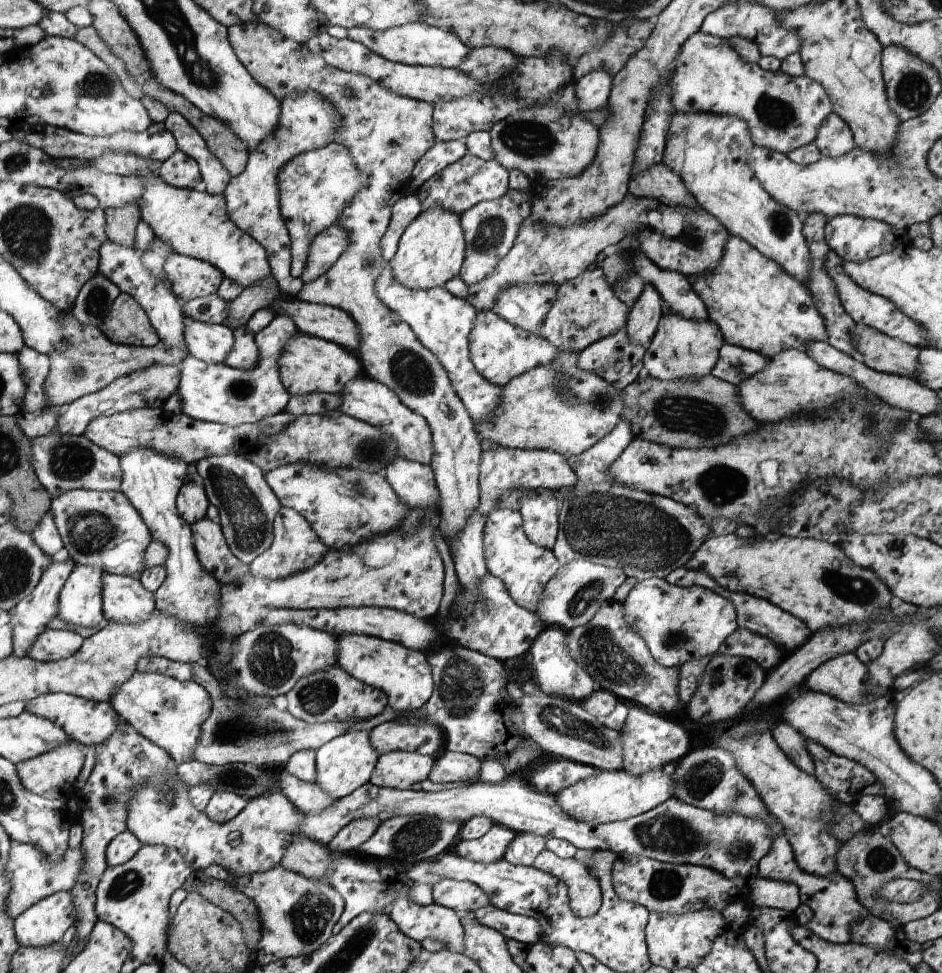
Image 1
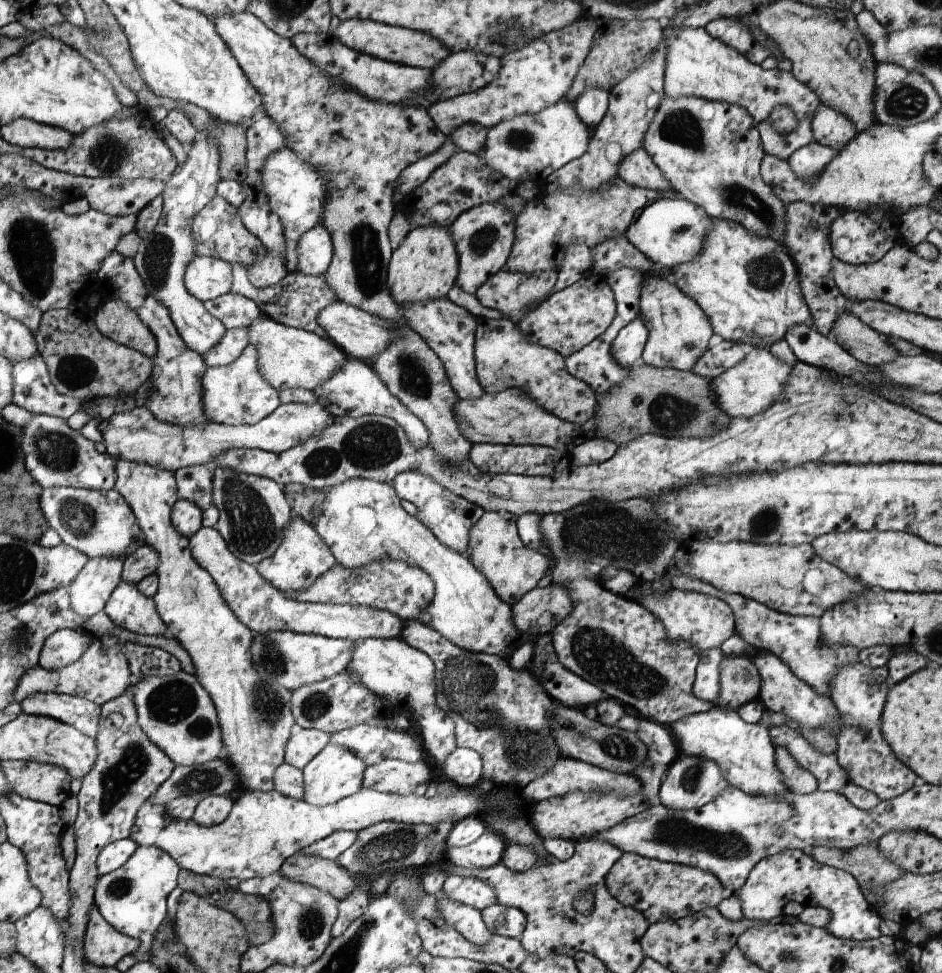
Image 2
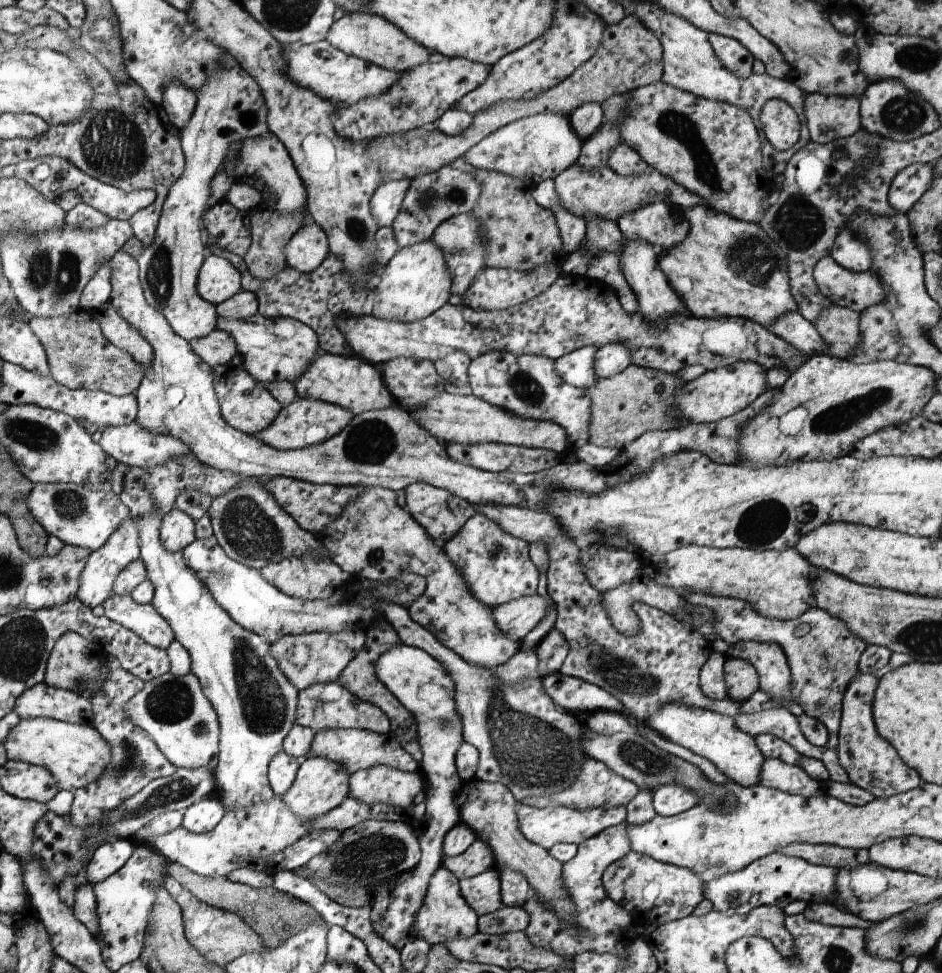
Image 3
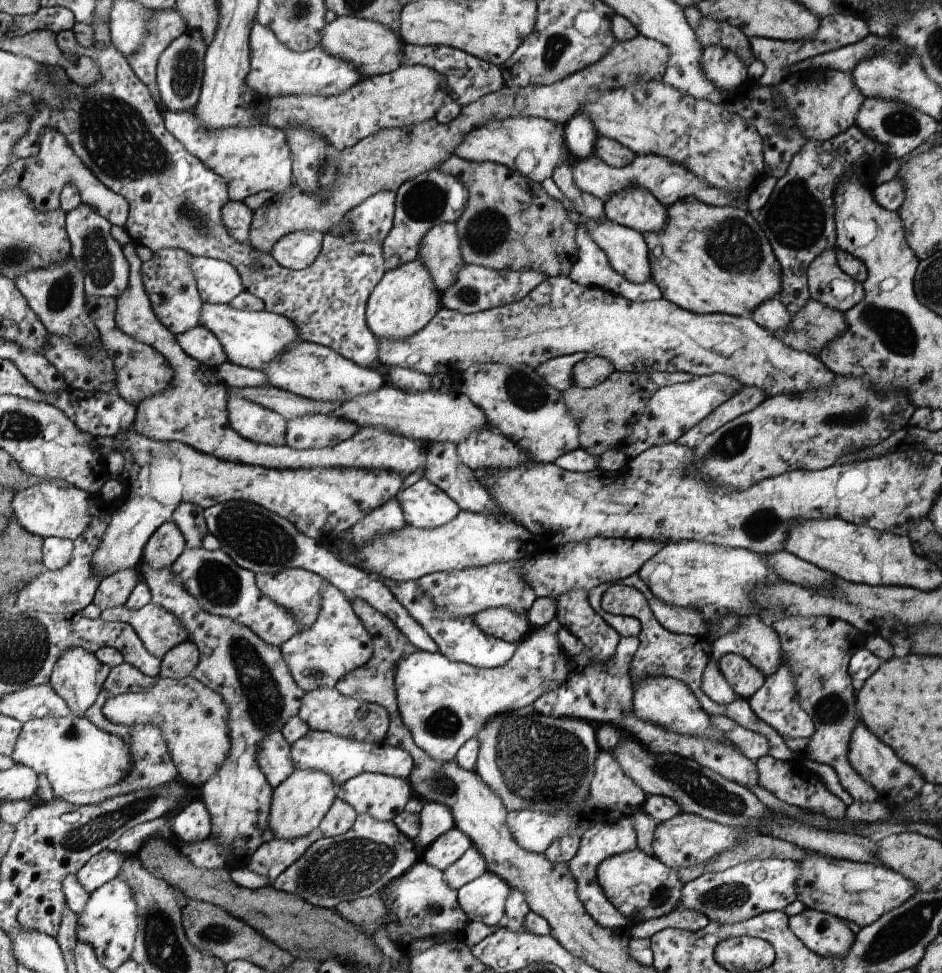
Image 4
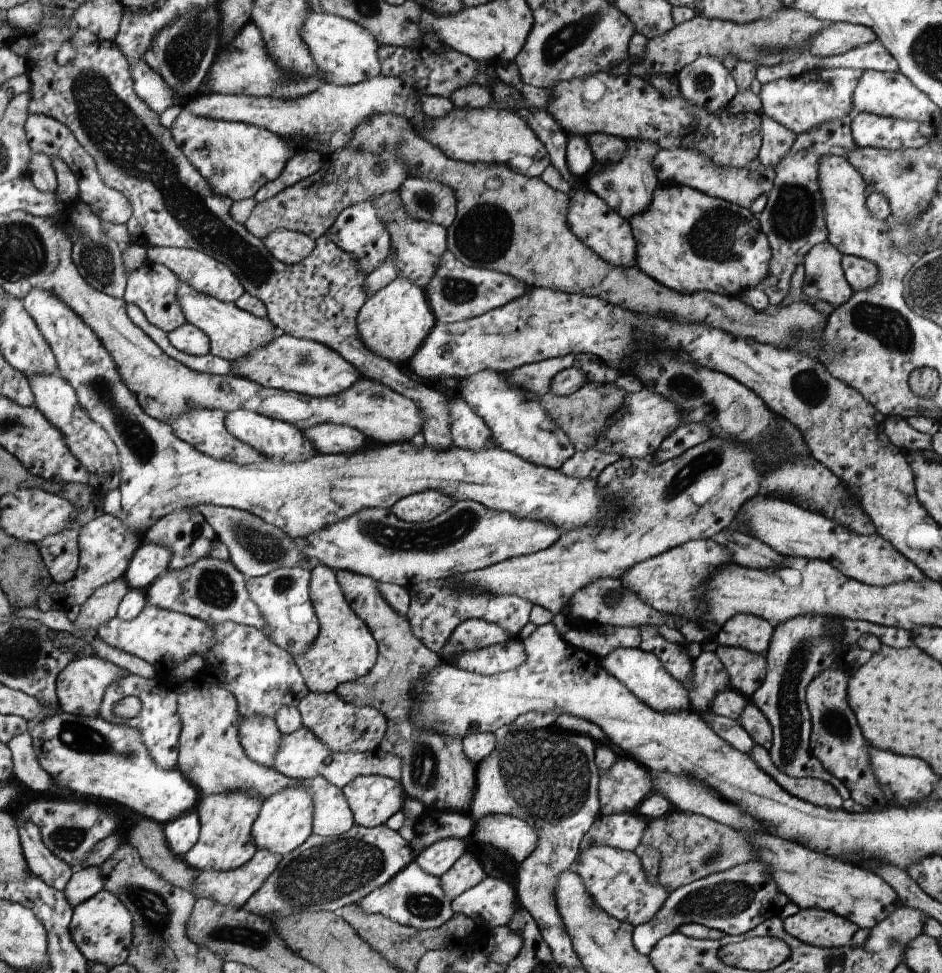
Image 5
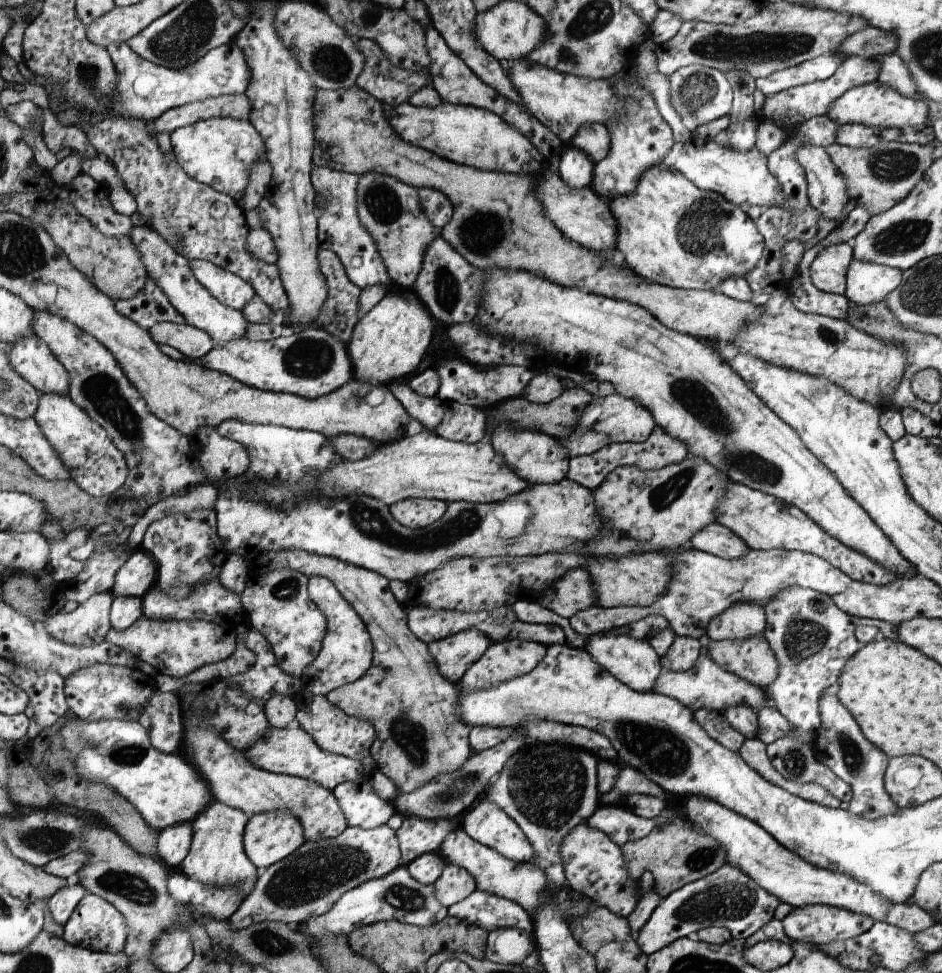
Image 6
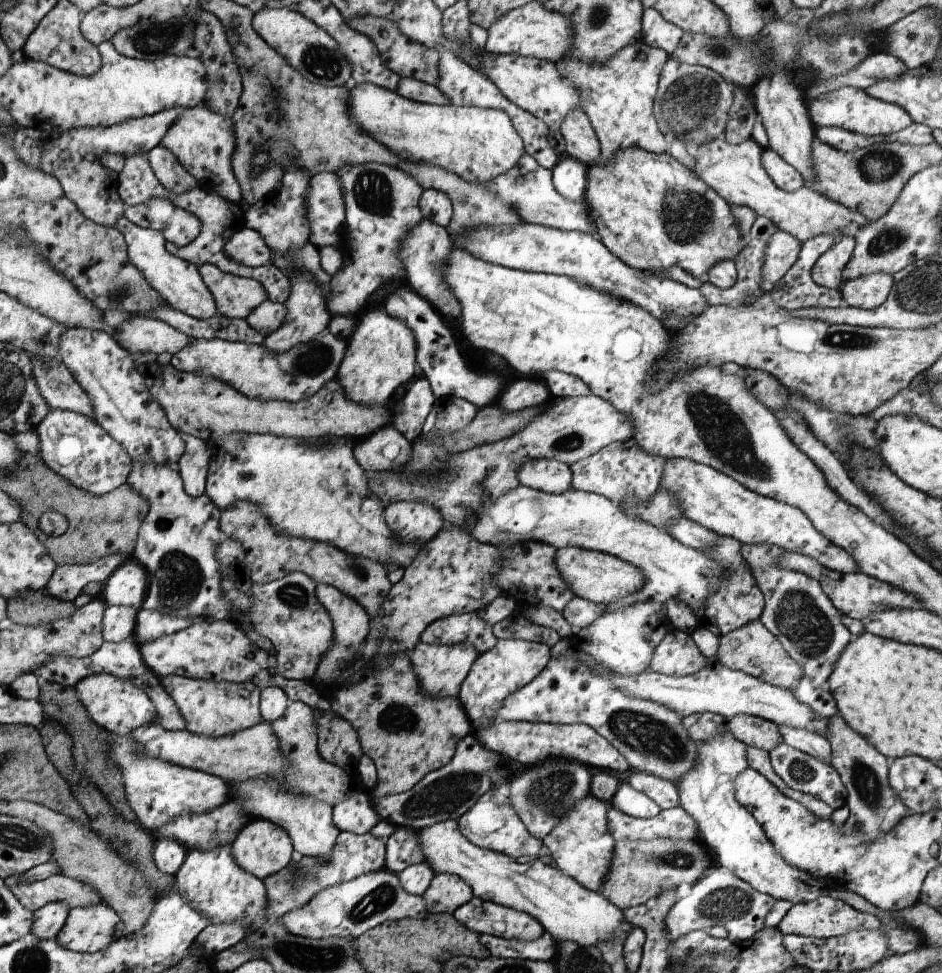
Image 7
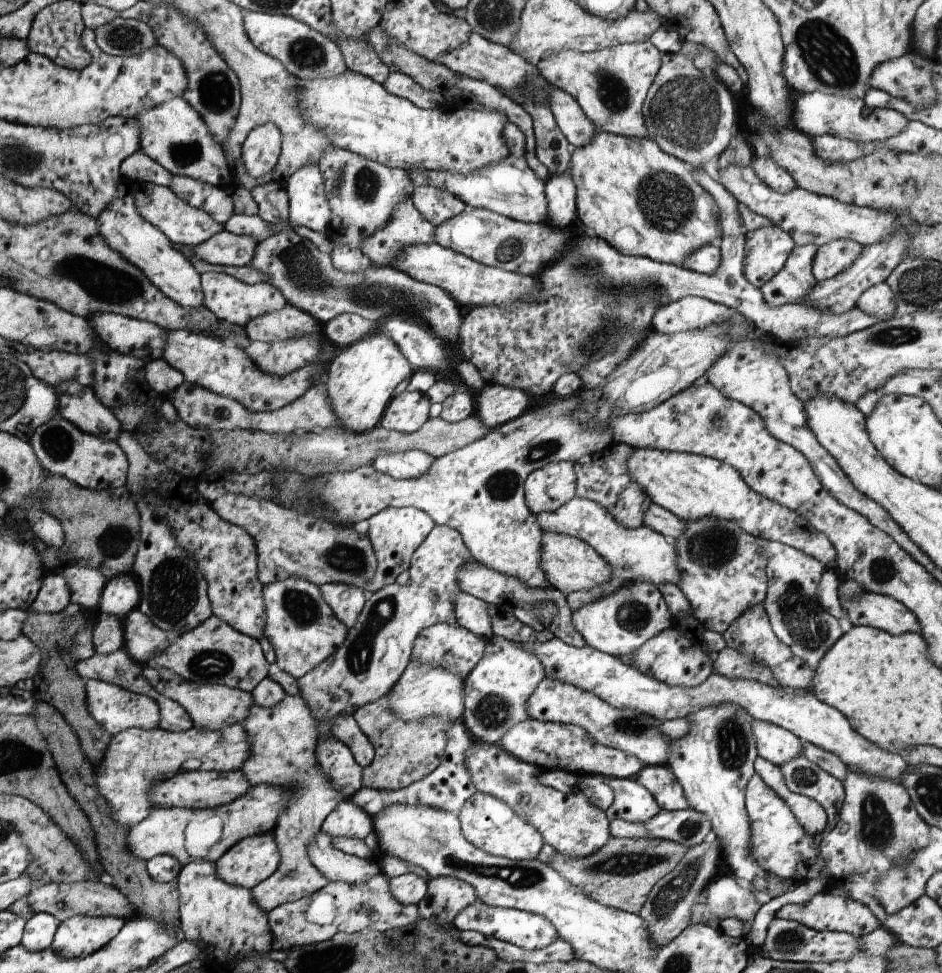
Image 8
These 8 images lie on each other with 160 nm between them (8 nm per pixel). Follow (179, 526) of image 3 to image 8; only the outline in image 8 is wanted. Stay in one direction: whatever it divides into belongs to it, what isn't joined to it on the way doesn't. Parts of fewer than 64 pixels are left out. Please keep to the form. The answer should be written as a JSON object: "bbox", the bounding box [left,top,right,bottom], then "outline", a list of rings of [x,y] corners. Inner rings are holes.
{"bbox":[96,575,139,620],"outline":[[[119,575],[107,580],[96,607],[103,616],[116,616],[123,620],[136,608],[139,598],[139,586],[134,576]]]}

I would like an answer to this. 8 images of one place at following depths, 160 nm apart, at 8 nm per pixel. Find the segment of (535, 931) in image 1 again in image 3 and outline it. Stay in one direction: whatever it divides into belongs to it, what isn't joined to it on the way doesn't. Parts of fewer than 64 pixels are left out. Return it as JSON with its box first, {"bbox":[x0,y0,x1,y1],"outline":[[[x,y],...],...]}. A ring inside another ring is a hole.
{"bbox":[477,904,529,935],"outline":[[[502,904],[495,912],[481,915],[477,920],[478,931],[486,935],[504,935],[509,931],[524,931],[529,915],[522,907]]]}

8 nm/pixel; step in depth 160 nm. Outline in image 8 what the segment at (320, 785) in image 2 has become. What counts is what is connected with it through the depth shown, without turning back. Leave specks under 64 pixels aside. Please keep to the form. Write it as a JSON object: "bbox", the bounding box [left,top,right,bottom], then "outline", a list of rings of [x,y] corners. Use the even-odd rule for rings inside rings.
{"bbox":[215,832,280,890],"outline":[[[271,832],[237,841],[215,862],[221,880],[251,890],[272,876],[280,864],[280,851]]]}

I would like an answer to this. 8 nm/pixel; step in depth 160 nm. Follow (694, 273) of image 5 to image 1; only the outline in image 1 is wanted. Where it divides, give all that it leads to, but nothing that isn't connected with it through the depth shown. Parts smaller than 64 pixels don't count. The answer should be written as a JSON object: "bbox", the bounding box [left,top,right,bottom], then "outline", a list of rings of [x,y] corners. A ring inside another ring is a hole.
{"bbox":[690,235,827,359],"outline":[[[727,235],[716,265],[701,276],[690,276],[690,282],[693,292],[705,305],[707,320],[718,326],[722,339],[727,344],[755,351],[767,359],[785,349],[805,351],[809,341],[827,342],[823,319],[812,305],[812,296],[808,288],[738,236]]]}

